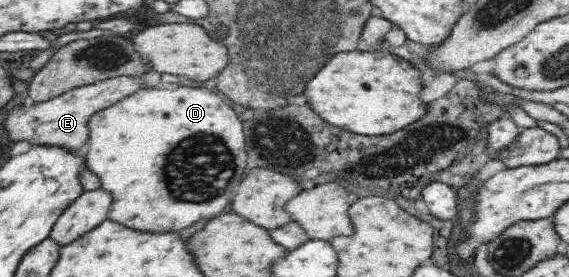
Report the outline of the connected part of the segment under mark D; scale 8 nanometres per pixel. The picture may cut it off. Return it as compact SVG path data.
M162 86L140 89L104 110L88 125L90 138L83 154L86 165L98 175L102 189L114 197L107 218L144 232L170 232L192 226L202 218L224 214L234 188L244 180L246 144L244 128L236 111L208 88Z

